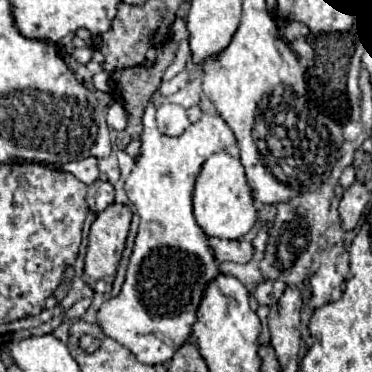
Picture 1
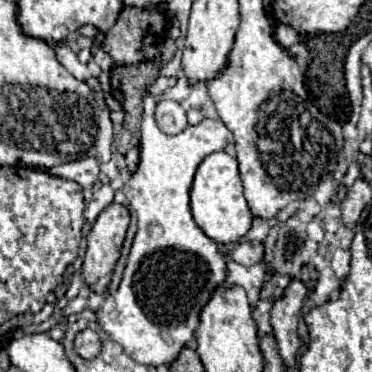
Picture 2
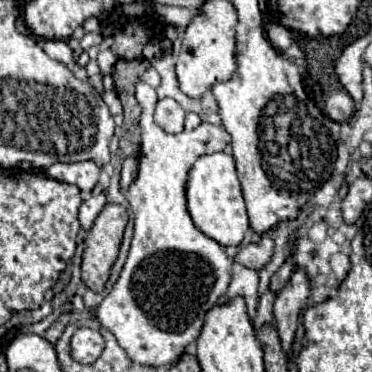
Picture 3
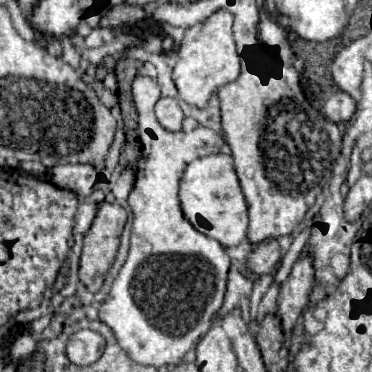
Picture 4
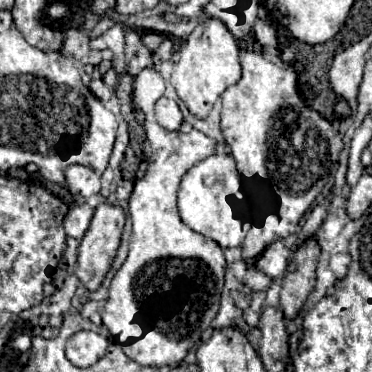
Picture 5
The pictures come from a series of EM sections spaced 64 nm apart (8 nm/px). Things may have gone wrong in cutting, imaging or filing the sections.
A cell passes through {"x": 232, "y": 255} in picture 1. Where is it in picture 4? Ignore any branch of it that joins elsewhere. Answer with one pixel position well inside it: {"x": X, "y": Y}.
{"x": 263, "y": 259}

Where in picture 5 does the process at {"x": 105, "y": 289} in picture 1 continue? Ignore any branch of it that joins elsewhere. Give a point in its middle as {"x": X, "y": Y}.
{"x": 99, "y": 247}

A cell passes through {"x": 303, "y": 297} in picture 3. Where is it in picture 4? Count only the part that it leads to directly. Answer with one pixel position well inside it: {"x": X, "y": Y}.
{"x": 294, "y": 295}

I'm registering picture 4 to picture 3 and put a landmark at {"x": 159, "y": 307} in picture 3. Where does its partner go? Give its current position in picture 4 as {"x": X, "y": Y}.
{"x": 159, "y": 307}

